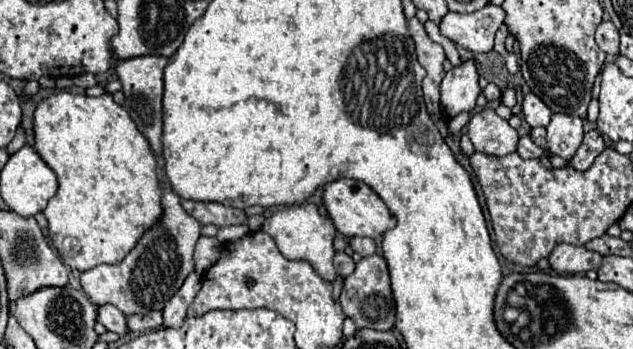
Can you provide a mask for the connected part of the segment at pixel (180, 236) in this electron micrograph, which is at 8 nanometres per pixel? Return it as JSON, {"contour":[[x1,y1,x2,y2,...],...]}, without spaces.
{"contour":[[163,190,163,218,143,234,139,244,119,264,99,264,81,274,81,286,95,306,113,304,123,314,145,314,163,310,165,302,181,288,189,272,193,272,193,248,199,236,199,222,191,218,179,204,179,196]]}

